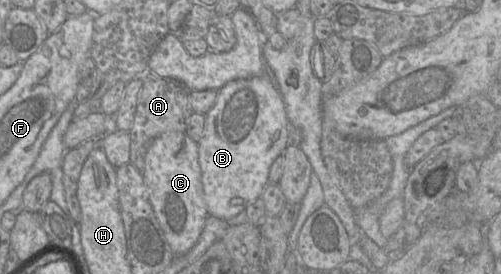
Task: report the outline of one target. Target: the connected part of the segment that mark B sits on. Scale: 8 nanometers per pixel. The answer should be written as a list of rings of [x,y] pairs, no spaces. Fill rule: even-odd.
[[[266,75],[248,79],[232,80],[225,84],[221,89],[219,89],[217,91],[217,98],[214,106],[206,114],[206,125],[204,128],[203,136],[198,142],[199,165],[201,168],[203,193],[209,215],[223,219],[225,221],[230,221],[239,213],[246,210],[248,205],[260,198],[265,187],[269,183],[269,172],[272,164],[278,156],[284,153],[288,145],[288,119],[285,103],[278,88],[271,82],[271,80]]]

